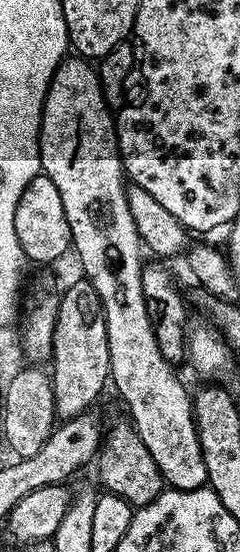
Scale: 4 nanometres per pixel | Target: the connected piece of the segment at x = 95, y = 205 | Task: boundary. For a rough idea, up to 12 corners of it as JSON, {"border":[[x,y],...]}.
{"border":[[64,57],[39,124],[101,295],[110,384],[164,482],[207,485],[193,397],[142,294],[115,117]]}

